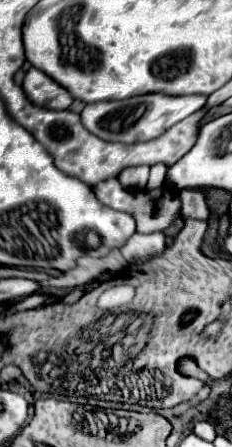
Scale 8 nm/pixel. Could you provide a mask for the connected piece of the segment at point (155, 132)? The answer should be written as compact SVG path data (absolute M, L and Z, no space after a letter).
M161 93L139 95L139 97L131 97L123 101L99 101L99 103L85 105L85 109L81 111L81 123L85 125L87 131L97 135L99 139L117 141L117 143L139 143L139 141L149 141L163 135L169 127L183 121L197 109L201 109L205 101L207 101L205 95L169 97Z

